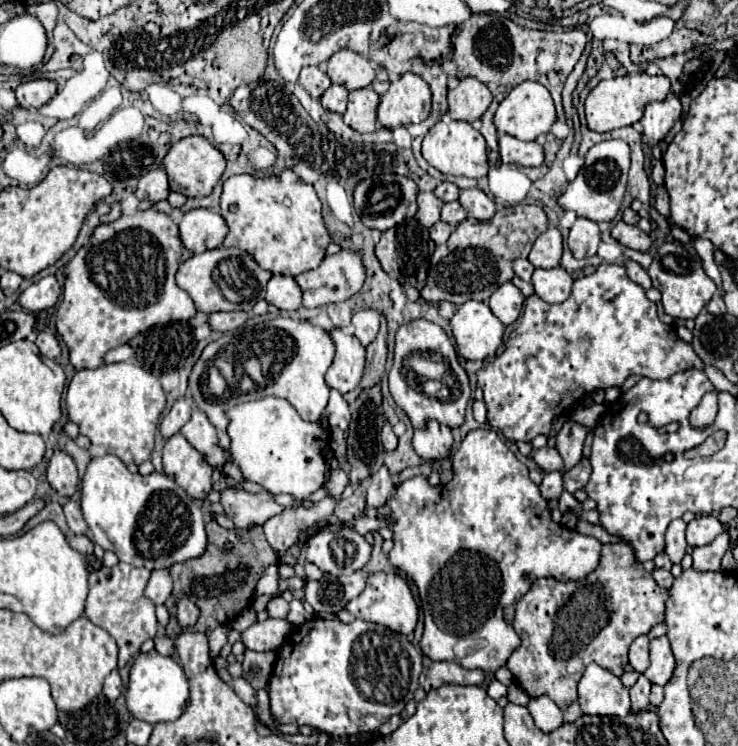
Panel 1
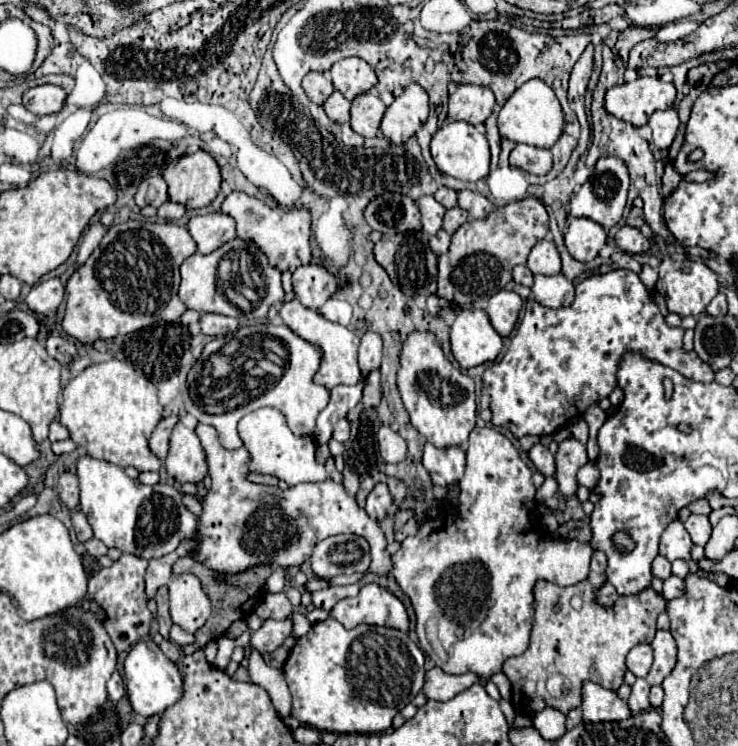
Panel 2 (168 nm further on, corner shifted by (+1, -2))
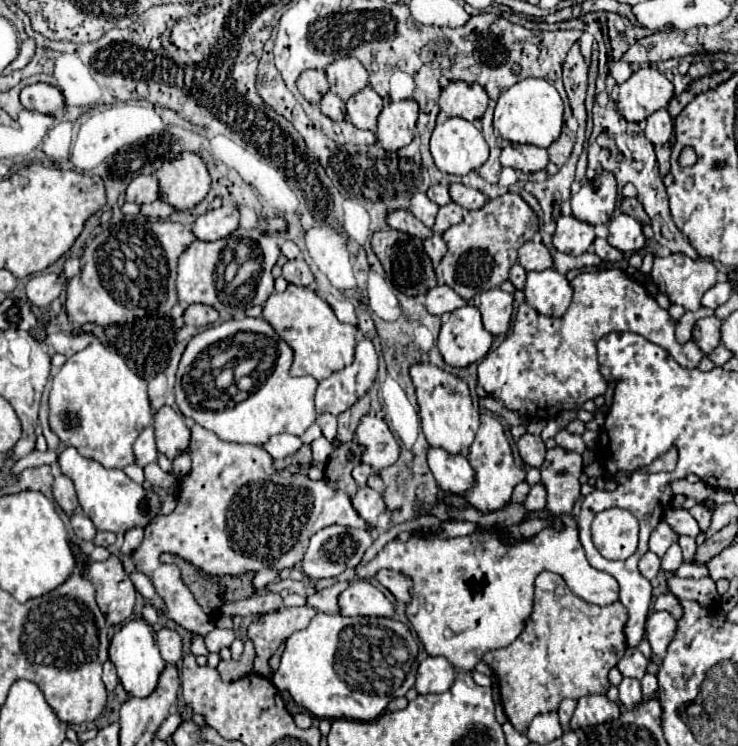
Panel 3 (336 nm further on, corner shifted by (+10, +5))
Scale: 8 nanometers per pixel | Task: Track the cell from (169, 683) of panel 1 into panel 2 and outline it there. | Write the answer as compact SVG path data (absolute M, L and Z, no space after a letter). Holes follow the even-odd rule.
M151 639L139 641L129 651L123 673L125 673L125 687L127 687L127 697L131 701L131 707L143 719L161 715L165 709L173 707L183 695L183 679L177 665L171 659L167 659Z

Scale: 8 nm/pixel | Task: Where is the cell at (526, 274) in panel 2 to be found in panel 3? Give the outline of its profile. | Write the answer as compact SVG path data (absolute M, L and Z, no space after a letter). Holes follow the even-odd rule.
M514 264L510 270L510 282L516 286L516 290L522 290L524 280L526 280L526 270L520 264Z

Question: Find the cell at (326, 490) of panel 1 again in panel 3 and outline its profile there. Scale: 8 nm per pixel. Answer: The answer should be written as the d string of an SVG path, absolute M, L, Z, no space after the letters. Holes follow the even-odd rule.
M320 414L318 416L318 426L322 430L322 434L334 442L334 436L337 434L337 417L334 414Z

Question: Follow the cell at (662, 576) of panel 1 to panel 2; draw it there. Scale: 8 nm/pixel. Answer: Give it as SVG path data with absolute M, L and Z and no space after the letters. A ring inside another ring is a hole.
M671 575L669 579L663 581L663 597L665 599L675 599L679 595L683 595L683 579Z

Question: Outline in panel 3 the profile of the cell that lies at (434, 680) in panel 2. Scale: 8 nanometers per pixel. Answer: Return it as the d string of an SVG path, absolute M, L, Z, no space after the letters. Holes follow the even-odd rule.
M428 656L426 660L420 662L418 666L418 676L414 688L418 694L442 694L446 692L456 678L454 666L446 658L432 658Z

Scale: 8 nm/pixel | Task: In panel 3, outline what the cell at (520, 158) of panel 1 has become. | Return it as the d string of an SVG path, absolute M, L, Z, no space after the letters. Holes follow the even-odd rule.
M510 144L502 150L502 166L510 166L520 172L538 172L548 164L548 152L538 146L528 144Z

